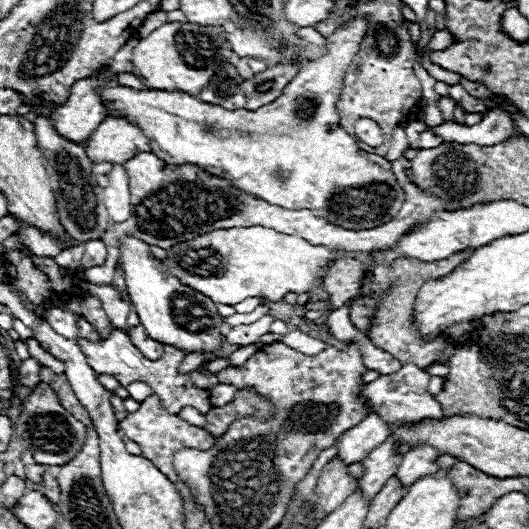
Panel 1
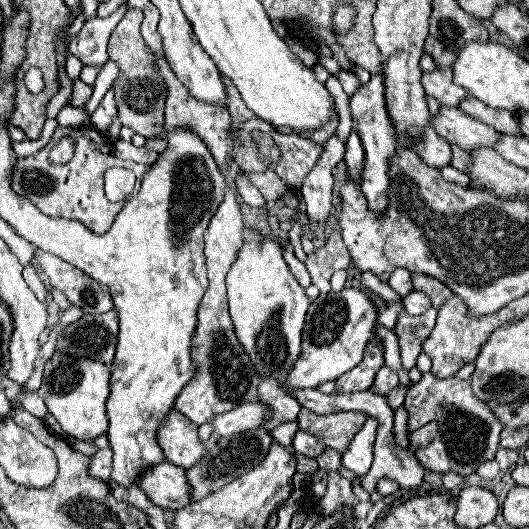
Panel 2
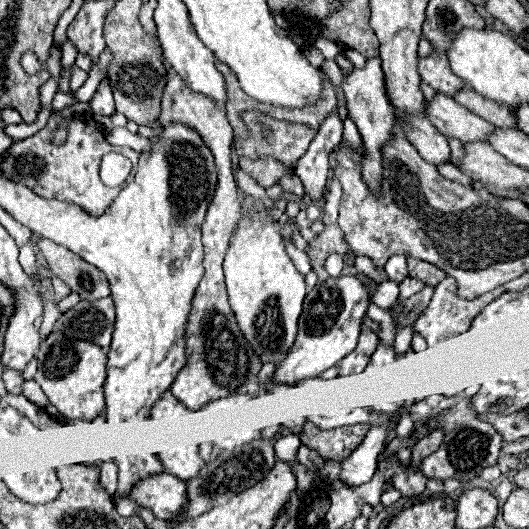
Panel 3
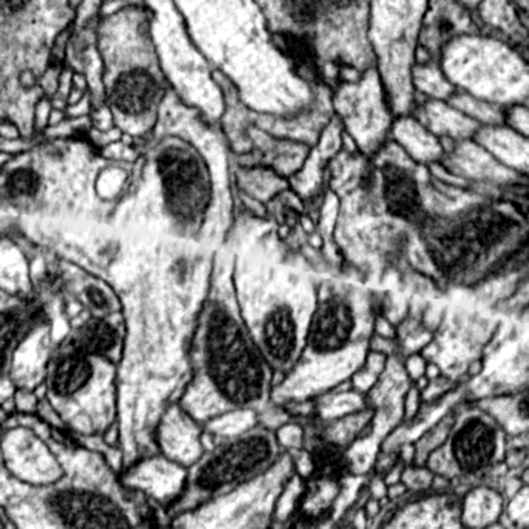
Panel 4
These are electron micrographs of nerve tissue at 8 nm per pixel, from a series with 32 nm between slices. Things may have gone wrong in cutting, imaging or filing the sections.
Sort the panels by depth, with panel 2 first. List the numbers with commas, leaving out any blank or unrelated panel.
2, 3, 4, 1

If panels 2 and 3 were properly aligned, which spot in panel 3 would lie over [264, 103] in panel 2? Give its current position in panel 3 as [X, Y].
[261, 89]

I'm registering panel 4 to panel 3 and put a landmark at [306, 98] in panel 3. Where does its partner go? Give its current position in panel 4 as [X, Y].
[303, 114]

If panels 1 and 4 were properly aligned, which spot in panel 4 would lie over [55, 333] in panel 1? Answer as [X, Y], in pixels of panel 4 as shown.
[375, 460]

